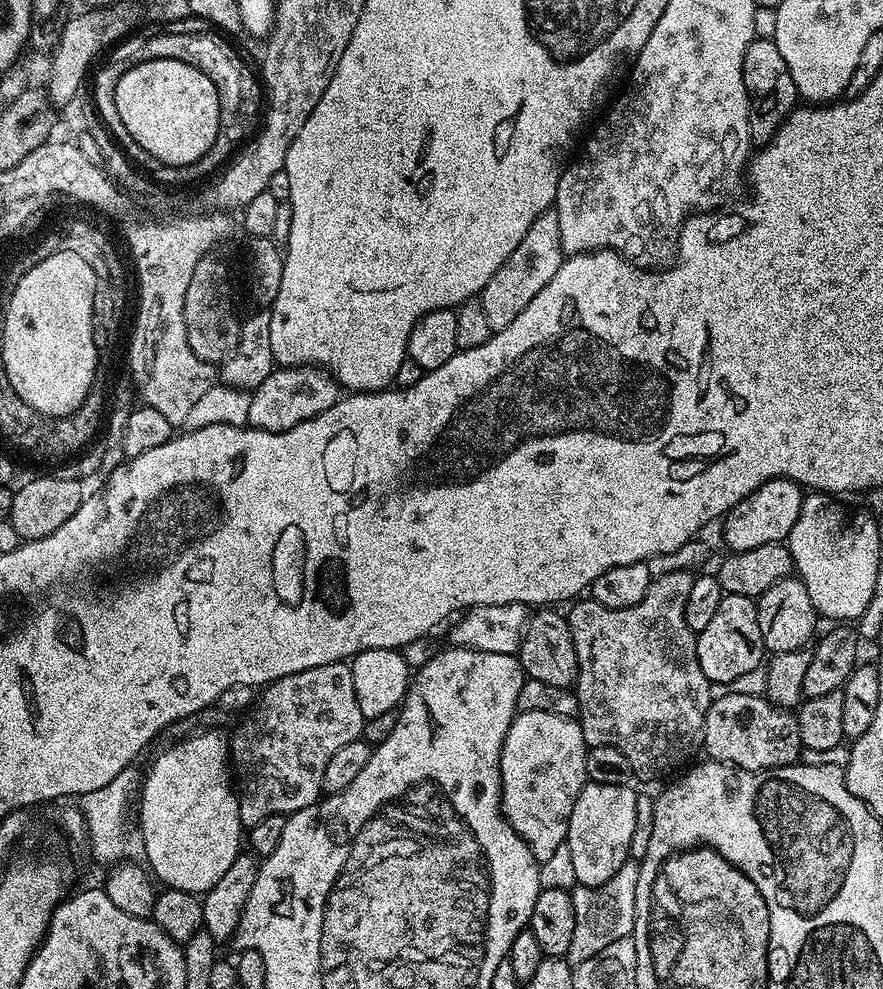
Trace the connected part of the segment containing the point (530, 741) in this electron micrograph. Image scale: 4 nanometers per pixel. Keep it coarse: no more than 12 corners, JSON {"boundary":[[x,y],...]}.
{"boundary":[[517,712],[500,810],[537,862],[589,783],[579,719]]}

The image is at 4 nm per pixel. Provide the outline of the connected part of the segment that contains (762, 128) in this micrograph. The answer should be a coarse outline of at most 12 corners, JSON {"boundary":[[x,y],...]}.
{"boundary":[[772,38],[742,70],[748,139],[769,144],[797,107],[794,78]]}

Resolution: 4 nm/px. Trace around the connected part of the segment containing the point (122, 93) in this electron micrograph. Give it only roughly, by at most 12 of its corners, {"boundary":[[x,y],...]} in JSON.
{"boundary":[[177,60],[120,73],[128,136],[166,166],[210,150],[214,82]]}

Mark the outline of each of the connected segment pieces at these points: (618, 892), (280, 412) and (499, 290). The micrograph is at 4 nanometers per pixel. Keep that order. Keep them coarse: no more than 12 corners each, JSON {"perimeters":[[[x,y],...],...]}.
{"perimeters":[[[639,865],[571,889],[575,968],[631,935]],[[280,366],[250,398],[248,424],[285,432],[342,399],[320,366]],[[543,212],[479,294],[493,332],[530,306],[565,259]]]}

